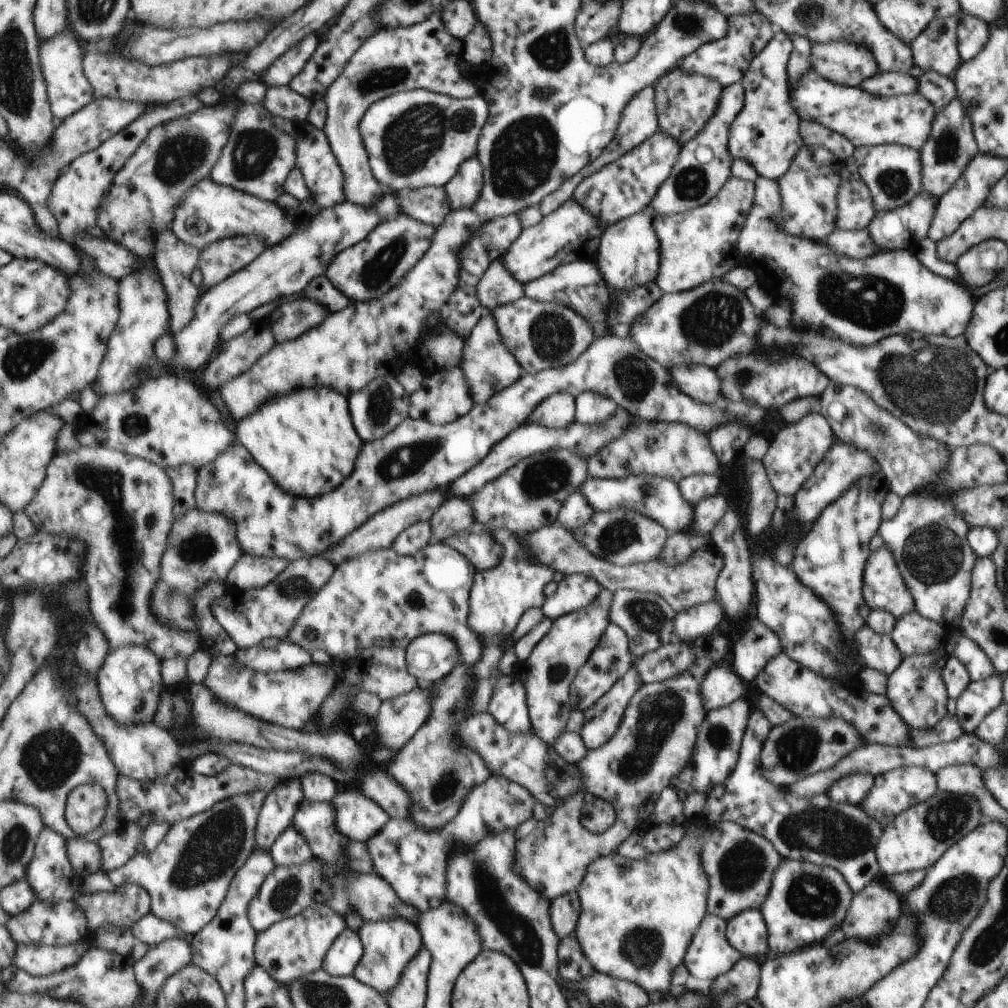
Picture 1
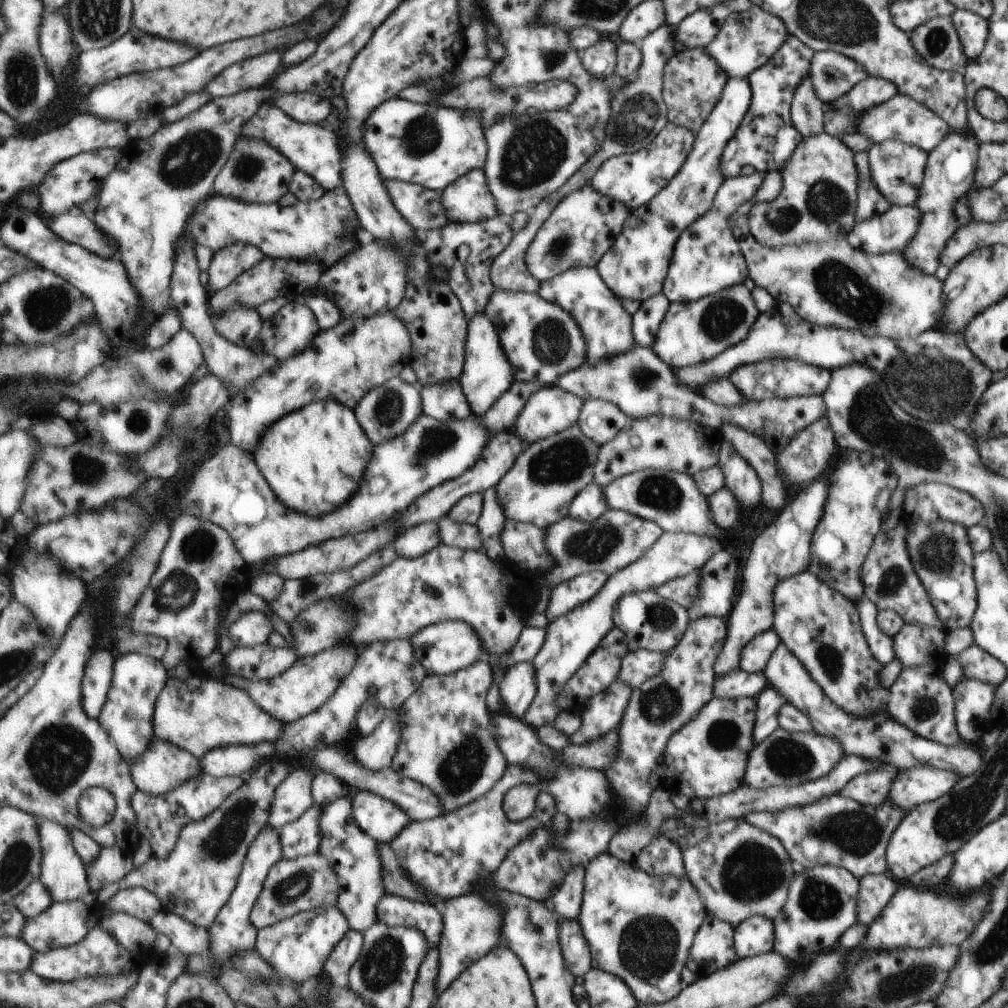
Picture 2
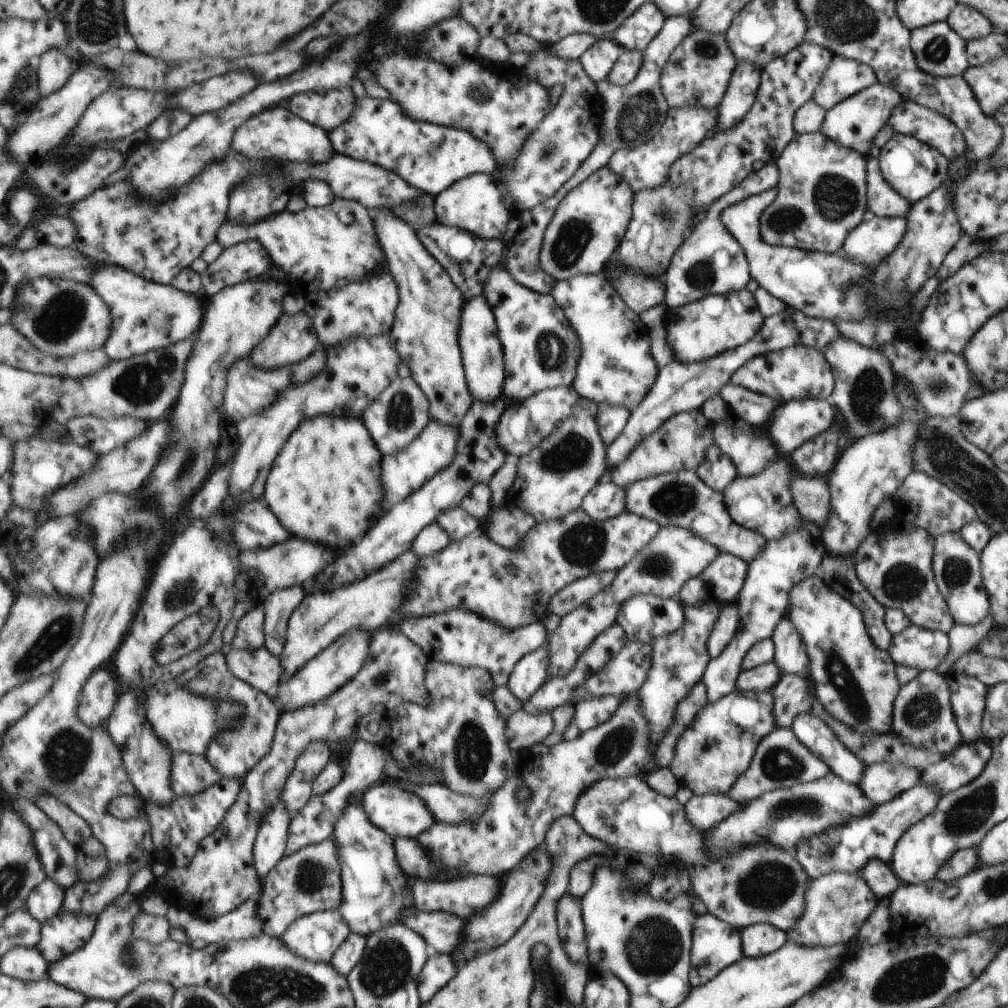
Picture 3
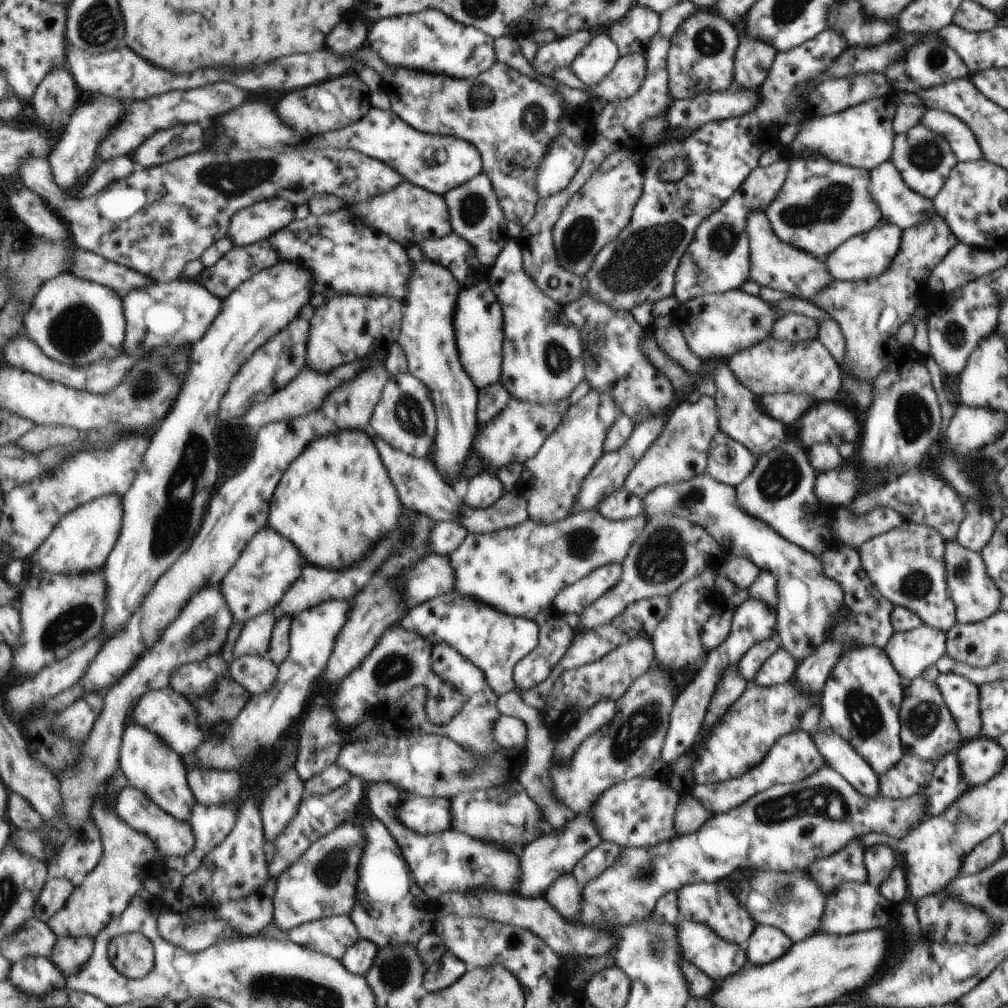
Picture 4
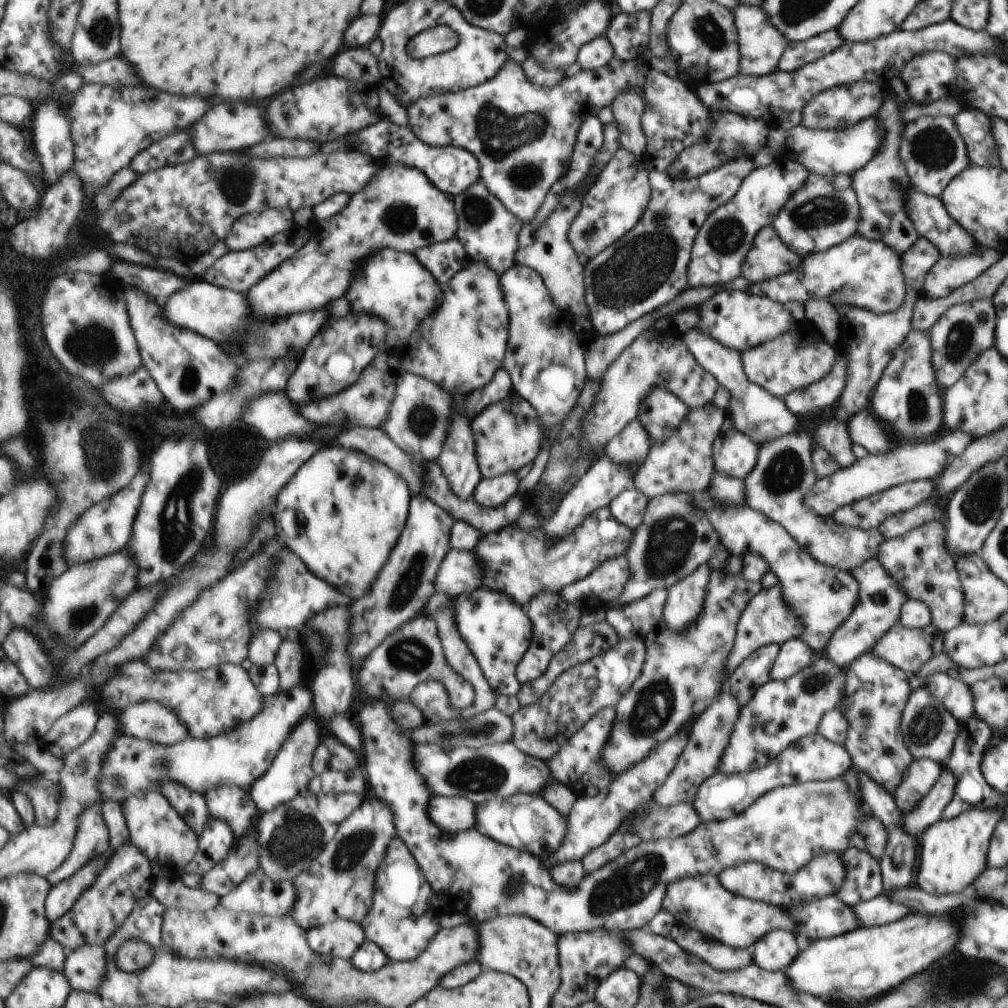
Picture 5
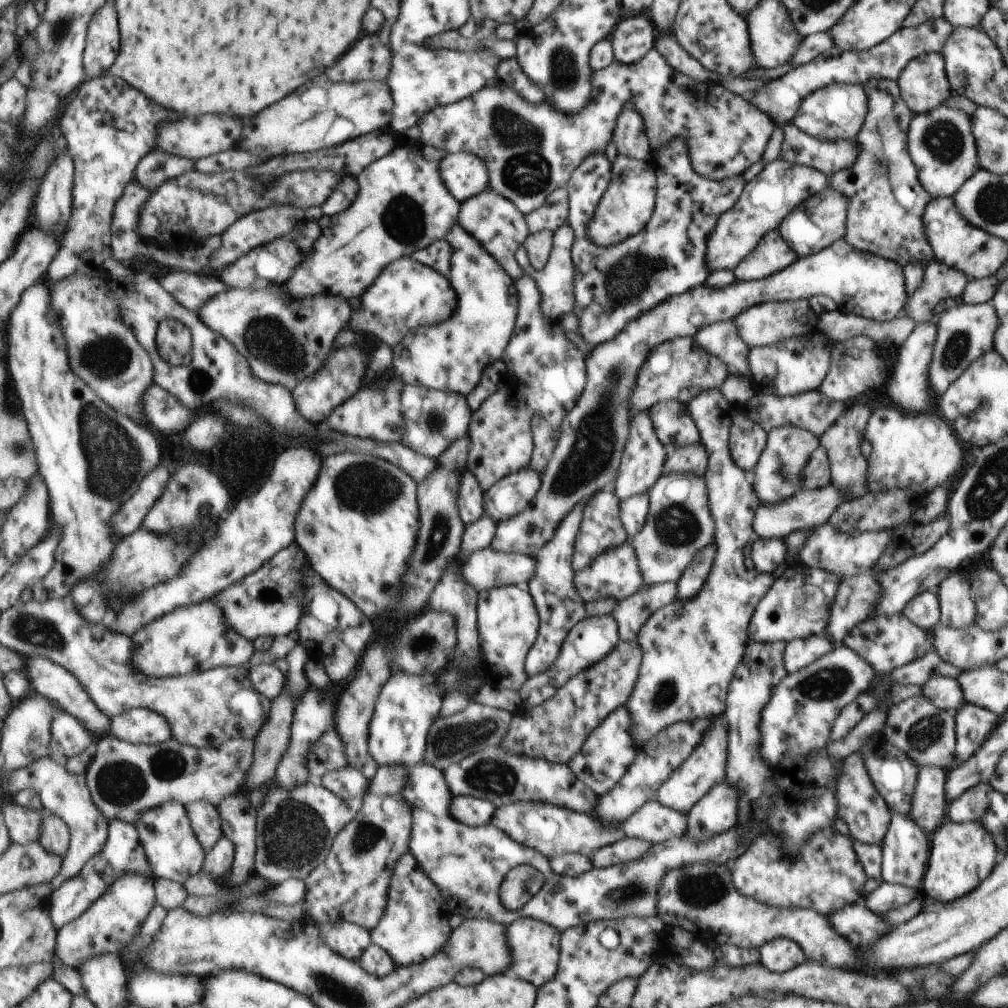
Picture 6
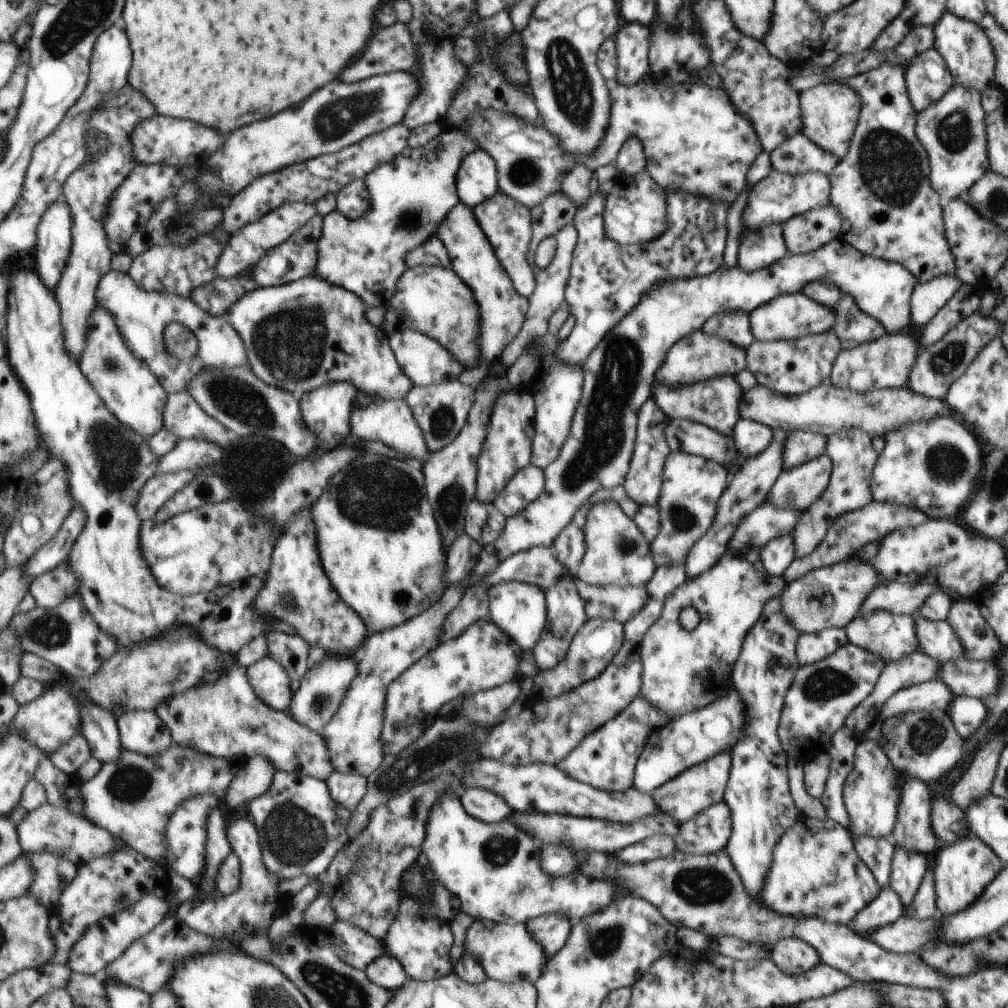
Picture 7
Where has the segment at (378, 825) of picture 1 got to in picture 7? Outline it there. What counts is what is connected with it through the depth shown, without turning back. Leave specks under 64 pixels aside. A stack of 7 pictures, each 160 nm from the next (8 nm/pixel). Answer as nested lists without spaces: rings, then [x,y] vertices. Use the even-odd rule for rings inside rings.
[[[469,787],[461,798],[466,812],[482,822],[502,822],[514,814],[505,798],[485,788]]]

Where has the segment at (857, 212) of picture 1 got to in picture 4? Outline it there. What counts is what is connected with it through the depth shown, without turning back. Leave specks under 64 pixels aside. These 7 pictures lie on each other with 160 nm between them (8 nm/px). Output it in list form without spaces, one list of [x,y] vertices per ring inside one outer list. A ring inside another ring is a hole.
[[[890,160],[871,169],[869,175],[869,191],[881,211],[881,221],[905,230],[936,214],[931,200],[913,192]]]

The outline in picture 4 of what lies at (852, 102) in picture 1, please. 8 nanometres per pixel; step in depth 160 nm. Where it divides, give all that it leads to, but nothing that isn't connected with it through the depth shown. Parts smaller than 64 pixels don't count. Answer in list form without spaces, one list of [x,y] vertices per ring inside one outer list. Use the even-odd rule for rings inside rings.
[[[928,109],[923,113],[919,123],[940,137],[946,138],[958,162],[983,158],[982,149],[973,131],[955,115],[939,109]]]

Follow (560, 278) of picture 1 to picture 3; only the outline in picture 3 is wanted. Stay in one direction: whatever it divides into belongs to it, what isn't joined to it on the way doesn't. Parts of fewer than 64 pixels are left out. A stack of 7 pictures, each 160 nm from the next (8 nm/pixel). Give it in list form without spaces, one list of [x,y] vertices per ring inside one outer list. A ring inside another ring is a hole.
[[[598,274],[575,275],[556,281],[552,295],[571,318],[571,326],[583,338],[583,358],[571,387],[579,398],[626,408],[629,412],[645,399],[657,380],[658,366],[649,354],[647,327],[623,302],[617,291]]]

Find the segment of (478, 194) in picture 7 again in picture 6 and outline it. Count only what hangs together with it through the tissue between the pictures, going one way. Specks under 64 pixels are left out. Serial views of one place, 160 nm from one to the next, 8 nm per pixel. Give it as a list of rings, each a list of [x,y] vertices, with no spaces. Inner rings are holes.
[[[449,153],[440,165],[447,188],[460,203],[490,188],[488,164],[473,153]]]

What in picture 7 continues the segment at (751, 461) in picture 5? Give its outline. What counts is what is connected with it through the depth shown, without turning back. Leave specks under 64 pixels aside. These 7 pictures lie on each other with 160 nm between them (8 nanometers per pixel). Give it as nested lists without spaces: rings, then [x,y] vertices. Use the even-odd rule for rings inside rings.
[[[740,419],[733,429],[736,450],[743,459],[759,455],[771,439],[771,430],[754,421]]]

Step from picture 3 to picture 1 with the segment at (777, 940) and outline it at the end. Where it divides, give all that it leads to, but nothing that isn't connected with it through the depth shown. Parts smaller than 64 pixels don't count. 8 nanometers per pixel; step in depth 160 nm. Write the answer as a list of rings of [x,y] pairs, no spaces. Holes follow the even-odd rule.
[[[747,909],[727,920],[726,935],[743,957],[769,952],[769,932],[761,911]]]

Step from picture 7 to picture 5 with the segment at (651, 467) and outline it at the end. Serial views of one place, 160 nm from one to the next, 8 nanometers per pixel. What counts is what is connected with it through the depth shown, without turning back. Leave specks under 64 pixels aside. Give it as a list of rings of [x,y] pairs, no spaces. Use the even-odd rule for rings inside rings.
[[[635,419],[602,448],[604,455],[619,465],[633,465],[633,476],[645,460],[652,442],[641,423]]]

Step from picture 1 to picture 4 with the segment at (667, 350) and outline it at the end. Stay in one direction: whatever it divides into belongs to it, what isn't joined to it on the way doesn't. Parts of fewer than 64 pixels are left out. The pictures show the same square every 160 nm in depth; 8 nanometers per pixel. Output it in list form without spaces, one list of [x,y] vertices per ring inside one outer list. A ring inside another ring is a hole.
[[[742,288],[692,298],[689,301],[682,302],[677,308],[674,308],[670,312],[669,317],[670,321],[679,327],[689,350],[704,361],[727,360],[740,350],[757,345],[758,342],[765,340],[765,338],[773,333],[774,322],[778,320],[775,317],[775,312],[773,312],[770,302],[763,302],[760,297],[749,296],[749,294],[743,292]]]

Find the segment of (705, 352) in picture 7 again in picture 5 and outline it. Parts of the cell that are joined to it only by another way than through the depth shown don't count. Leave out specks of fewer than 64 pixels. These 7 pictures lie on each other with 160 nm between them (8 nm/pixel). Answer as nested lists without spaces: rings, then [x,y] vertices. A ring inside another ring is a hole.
[[[651,328],[643,330],[619,353],[601,376],[598,397],[595,397],[590,413],[586,414],[582,422],[582,435],[588,446],[588,453],[599,454],[611,438],[635,420],[643,400],[655,387],[665,389],[682,399],[690,409],[698,409],[713,401],[718,385],[714,375],[703,370],[690,353],[681,335],[671,336],[665,332],[655,332]]]

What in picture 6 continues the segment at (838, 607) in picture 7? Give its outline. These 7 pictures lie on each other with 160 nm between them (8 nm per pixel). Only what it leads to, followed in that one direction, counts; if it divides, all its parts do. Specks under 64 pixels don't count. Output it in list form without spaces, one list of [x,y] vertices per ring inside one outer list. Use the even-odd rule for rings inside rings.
[[[799,561],[790,562],[783,568],[781,576],[774,580],[766,596],[758,602],[750,620],[749,640],[787,642],[823,634],[840,580],[836,574],[826,570],[807,567]],[[805,592],[809,592],[810,600],[805,598]]]

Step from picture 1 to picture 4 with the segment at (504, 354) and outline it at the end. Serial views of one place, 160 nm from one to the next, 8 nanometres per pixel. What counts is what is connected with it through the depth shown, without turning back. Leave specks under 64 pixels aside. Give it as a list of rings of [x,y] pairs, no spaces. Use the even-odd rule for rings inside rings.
[[[489,280],[461,288],[454,316],[458,351],[463,368],[475,386],[486,389],[502,380],[502,364],[506,351],[506,331],[502,304]]]

